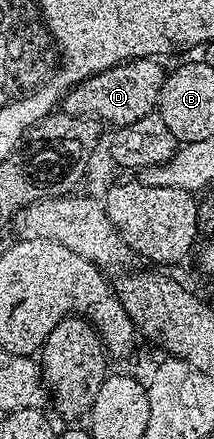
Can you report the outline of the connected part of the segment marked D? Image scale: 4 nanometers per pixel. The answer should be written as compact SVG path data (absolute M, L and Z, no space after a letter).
M156 57L134 58L112 66L110 70L92 75L87 82L90 87L93 86L93 90L85 90L87 88L84 85L70 89L63 102L64 109L76 116L85 107L89 113L96 112L102 123L110 122L113 128L143 120L158 109L161 89L167 75L166 68L164 69L157 62L160 61Z

